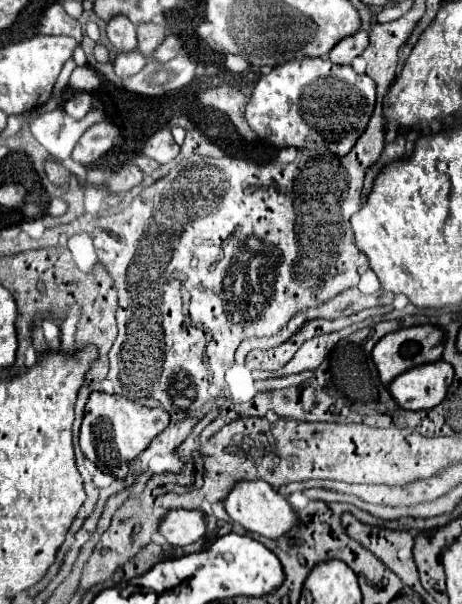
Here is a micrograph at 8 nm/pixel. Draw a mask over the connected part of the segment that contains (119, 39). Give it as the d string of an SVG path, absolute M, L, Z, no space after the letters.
M114 17L108 23L108 39L116 51L134 51L136 49L136 25L126 17Z

